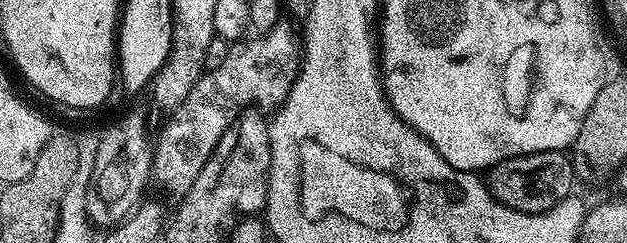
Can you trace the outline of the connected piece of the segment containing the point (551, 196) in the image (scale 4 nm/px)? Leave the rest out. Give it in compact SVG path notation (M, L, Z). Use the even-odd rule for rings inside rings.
M557 149L509 157L490 166L488 184L494 198L510 209L521 213L547 213L575 192L574 164L565 152Z

